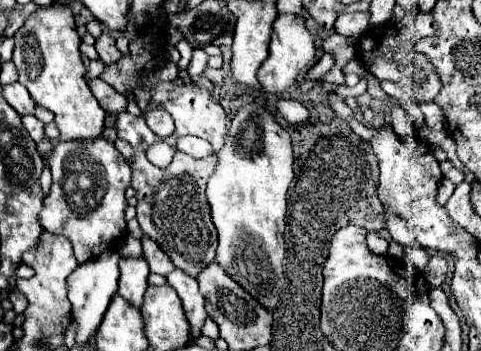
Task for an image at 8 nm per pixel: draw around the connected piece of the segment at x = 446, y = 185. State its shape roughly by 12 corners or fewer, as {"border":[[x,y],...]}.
{"border":[[443,178],[438,188],[437,202],[445,205],[456,186]]}

